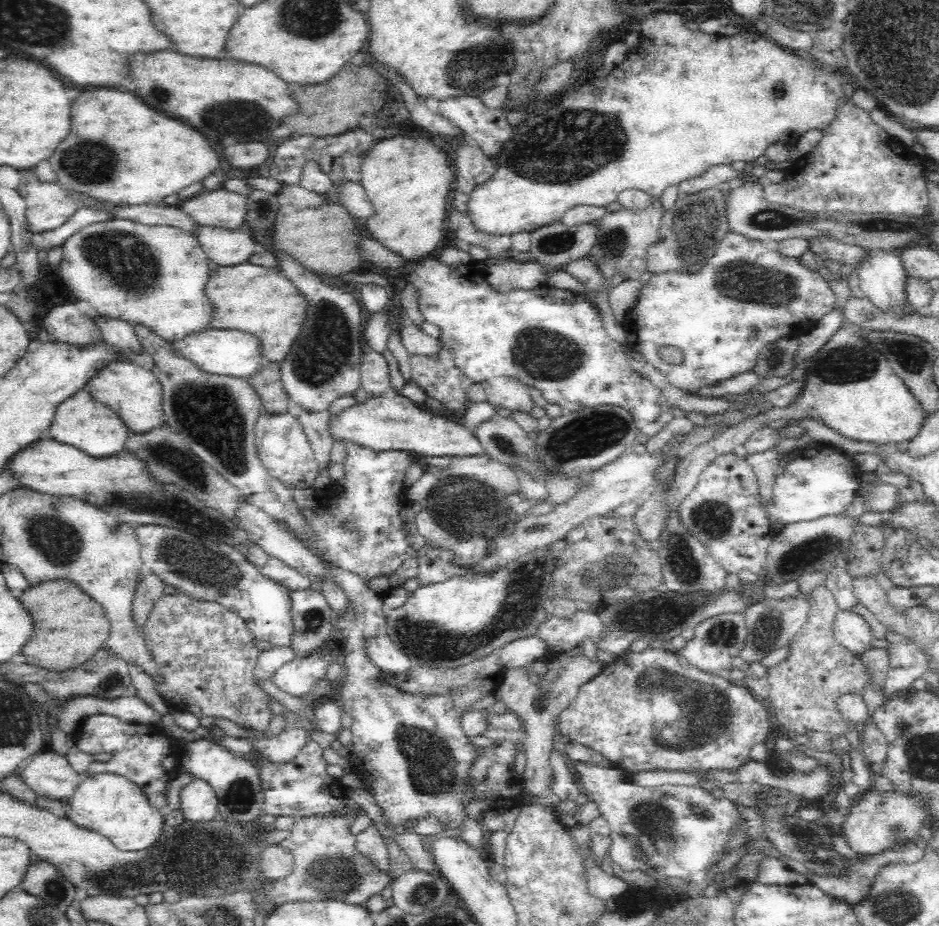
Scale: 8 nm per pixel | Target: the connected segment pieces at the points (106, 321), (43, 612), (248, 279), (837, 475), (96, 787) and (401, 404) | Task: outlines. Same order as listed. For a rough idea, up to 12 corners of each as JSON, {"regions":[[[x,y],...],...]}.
{"regions":[[[100,313],[92,316],[105,341],[138,352],[132,323]],[[73,582],[24,590],[26,662],[77,670],[107,642],[104,610]],[[218,266],[203,290],[210,328],[257,340],[279,363],[305,300],[282,272]],[[794,454],[762,500],[771,532],[842,515],[858,496],[851,456]],[[123,776],[85,777],[65,817],[120,851],[153,846],[167,821]],[[389,387],[329,418],[368,451],[484,456],[470,428]]]}

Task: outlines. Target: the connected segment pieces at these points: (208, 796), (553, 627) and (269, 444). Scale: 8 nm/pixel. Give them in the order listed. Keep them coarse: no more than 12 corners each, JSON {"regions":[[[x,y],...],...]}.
{"regions":[[[204,780],[180,790],[177,809],[184,821],[218,817],[217,800]],[[590,610],[571,617],[549,616],[540,635],[550,655],[583,650],[584,638],[594,643],[601,620]],[[294,410],[262,412],[257,455],[289,490],[319,464]]]}

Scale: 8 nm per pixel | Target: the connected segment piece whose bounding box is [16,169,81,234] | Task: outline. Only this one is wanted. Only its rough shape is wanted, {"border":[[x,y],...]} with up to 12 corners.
{"border":[[20,171],[31,234],[62,226],[81,207],[56,180]]}

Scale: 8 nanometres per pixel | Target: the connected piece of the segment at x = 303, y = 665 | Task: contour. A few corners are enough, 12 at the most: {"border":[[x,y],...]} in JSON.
{"border":[[333,640],[318,655],[285,662],[270,679],[278,690],[302,696],[327,667],[340,661]]}

